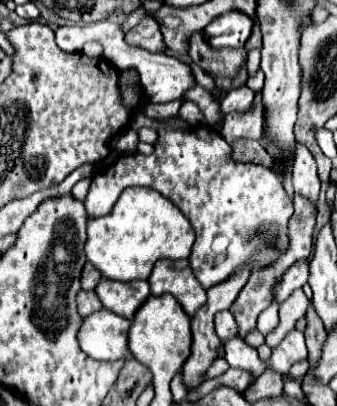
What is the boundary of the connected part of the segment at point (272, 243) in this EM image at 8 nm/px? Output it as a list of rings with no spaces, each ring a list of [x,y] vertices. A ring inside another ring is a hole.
[[[198,125],[198,127],[188,129],[186,133],[176,131],[176,129],[158,131],[158,141],[154,145],[152,155],[134,155],[134,153],[122,155],[112,167],[92,177],[92,183],[90,183],[86,201],[84,201],[90,217],[102,217],[110,213],[120,193],[132,185],[156,189],[160,195],[170,199],[194,227],[196,241],[192,245],[192,253],[188,261],[194,271],[194,277],[204,289],[214,287],[216,283],[222,283],[242,265],[260,269],[260,267],[266,267],[266,263],[272,263],[276,255],[284,251],[284,227],[294,211],[292,199],[286,195],[282,181],[278,175],[274,175],[274,171],[258,163],[232,161],[228,157],[230,155],[228,143],[226,141],[210,143],[210,137],[220,137],[210,125]]]

